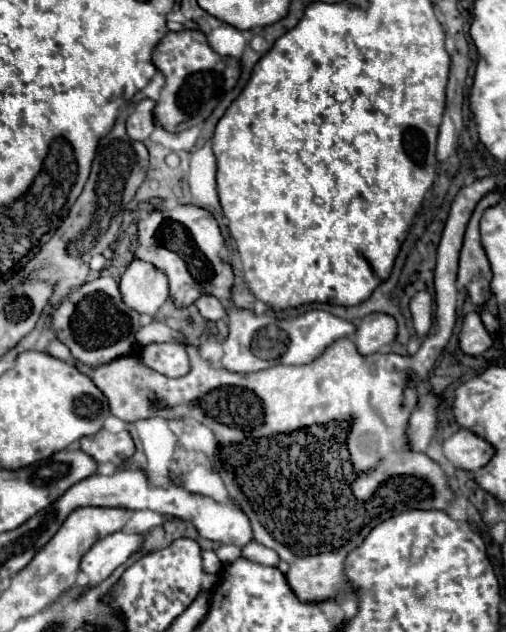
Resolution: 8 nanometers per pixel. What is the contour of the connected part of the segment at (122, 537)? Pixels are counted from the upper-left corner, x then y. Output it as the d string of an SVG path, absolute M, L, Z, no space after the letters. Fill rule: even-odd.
M117 531L99 539L83 557L81 571L89 577L87 585L97 585L107 579L119 565L123 565L143 545L141 533Z

